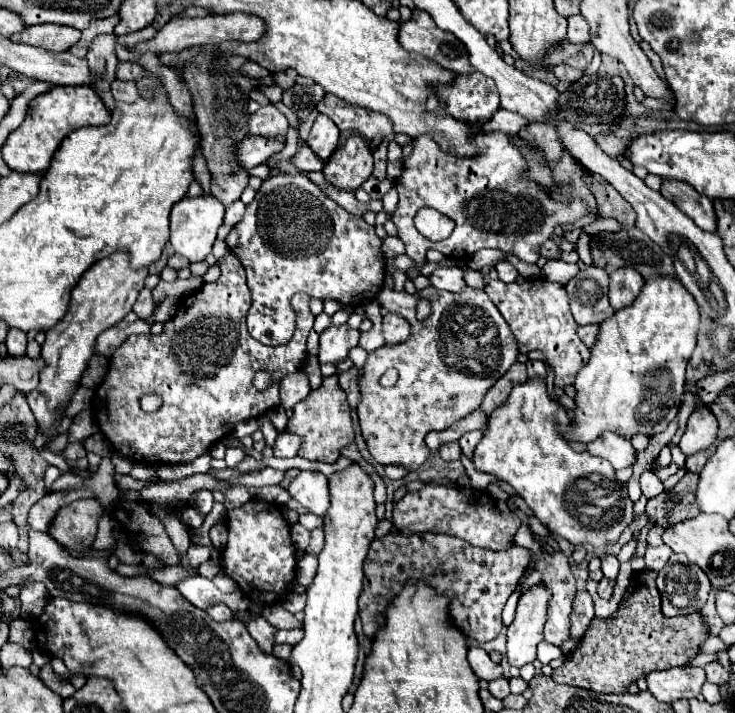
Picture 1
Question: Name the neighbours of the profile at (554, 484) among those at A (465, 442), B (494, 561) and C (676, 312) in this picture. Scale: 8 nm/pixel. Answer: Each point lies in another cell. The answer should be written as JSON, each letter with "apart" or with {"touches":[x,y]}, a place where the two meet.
{"A":{"touches":[477,444]},"B":"apart","C":{"touches":[559,432]}}

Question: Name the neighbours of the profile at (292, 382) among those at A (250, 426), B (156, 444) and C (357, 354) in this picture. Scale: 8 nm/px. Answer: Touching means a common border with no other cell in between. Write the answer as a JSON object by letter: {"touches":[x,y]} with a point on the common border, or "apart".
{"A":"apart","B":{"touches":[281,379]},"C":"apart"}

